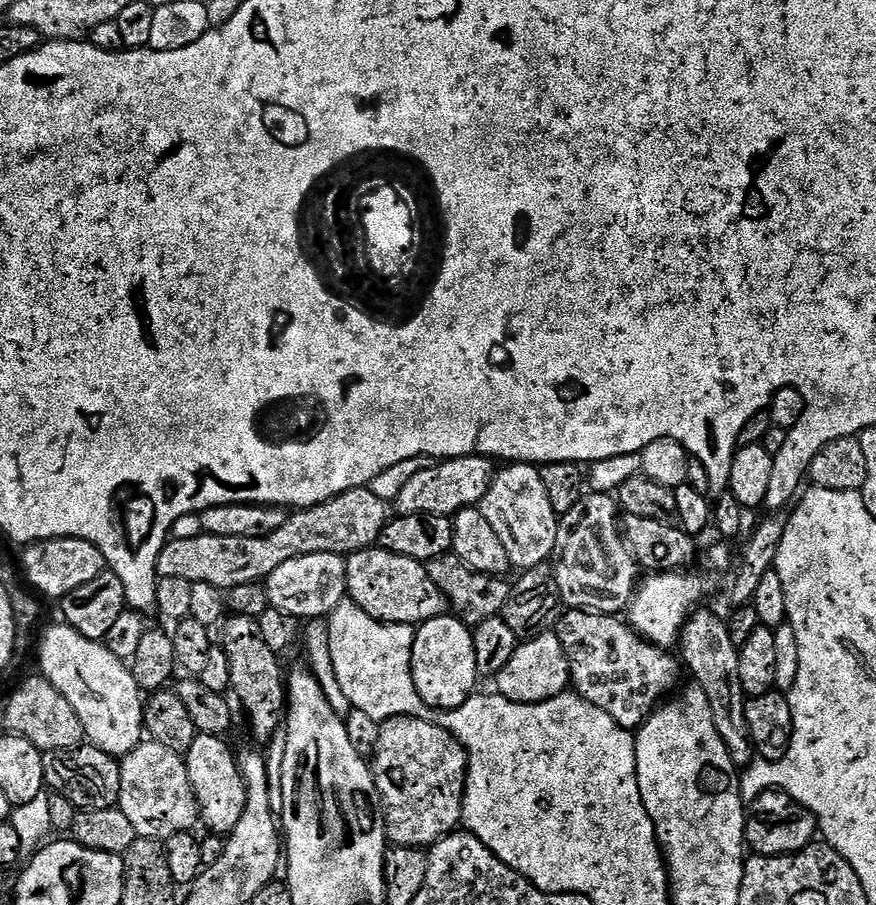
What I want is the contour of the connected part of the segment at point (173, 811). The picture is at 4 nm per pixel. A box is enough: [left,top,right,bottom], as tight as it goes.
[118,738,200,842]

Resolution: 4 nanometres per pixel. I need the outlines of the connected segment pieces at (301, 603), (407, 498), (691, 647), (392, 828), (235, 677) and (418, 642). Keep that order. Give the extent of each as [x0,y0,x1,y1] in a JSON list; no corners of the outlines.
[[266,554,348,621],[394,456,497,517],[678,610,754,766],[370,716,468,850],[222,615,288,744],[412,614,478,710]]

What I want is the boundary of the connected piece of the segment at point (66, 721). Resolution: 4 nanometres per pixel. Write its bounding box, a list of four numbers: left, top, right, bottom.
[4,674,86,753]

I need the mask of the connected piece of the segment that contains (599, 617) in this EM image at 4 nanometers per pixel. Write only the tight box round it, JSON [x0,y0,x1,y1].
[558,610,682,730]

